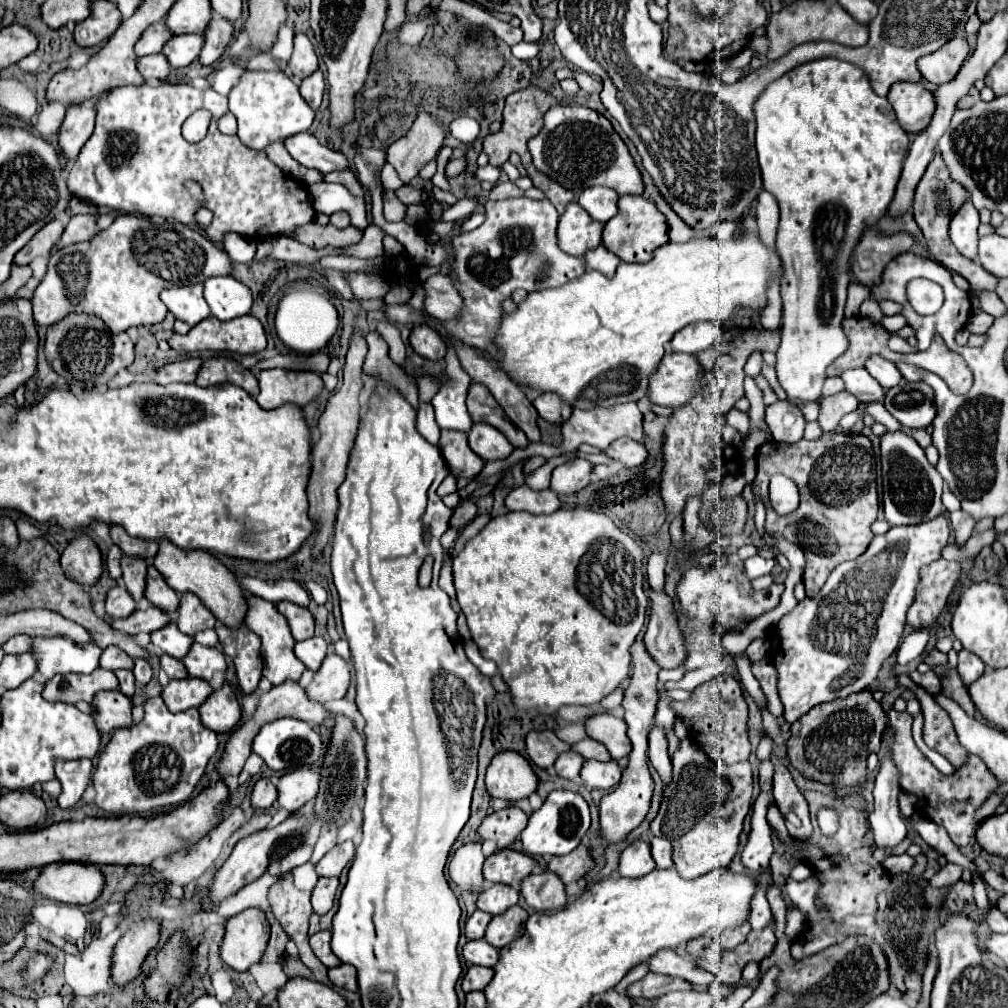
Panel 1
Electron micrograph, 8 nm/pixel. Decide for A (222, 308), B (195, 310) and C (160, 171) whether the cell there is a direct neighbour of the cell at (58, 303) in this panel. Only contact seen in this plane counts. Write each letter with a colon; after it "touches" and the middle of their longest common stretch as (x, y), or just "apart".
A: touches (215, 276)
B: touches (174, 286)
C: touches (207, 238)

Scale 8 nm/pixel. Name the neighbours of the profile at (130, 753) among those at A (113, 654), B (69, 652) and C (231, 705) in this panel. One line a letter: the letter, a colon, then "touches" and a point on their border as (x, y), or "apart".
A: apart
B: apart
C: touches (203, 724)

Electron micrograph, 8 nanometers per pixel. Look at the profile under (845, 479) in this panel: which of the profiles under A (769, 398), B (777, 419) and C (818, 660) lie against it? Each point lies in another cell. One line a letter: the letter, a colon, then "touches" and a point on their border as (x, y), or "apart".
A: apart
B: touches (785, 442)
C: touches (836, 567)

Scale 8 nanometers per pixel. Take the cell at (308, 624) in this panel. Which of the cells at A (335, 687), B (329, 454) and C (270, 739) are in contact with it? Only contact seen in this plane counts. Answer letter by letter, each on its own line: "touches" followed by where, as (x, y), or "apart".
A: apart
B: apart
C: apart

